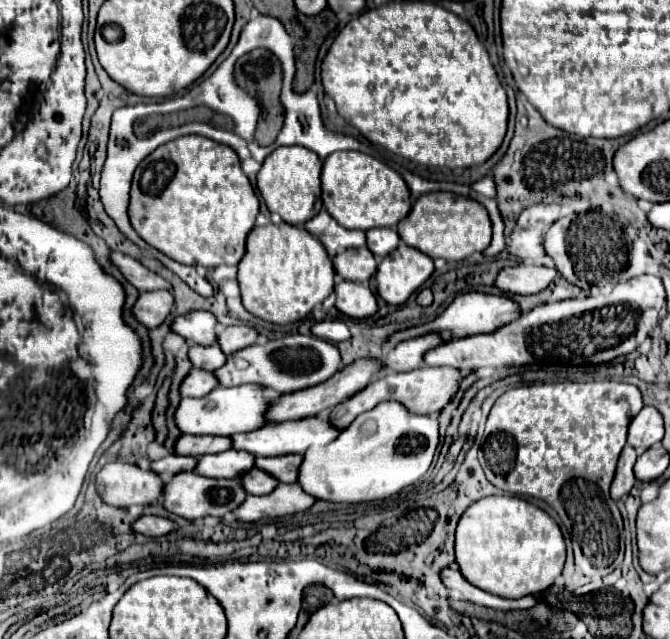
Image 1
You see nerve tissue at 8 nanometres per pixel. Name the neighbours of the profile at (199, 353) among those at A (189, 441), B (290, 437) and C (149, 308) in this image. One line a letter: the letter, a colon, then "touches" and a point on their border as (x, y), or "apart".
A: apart
B: apart
C: apart

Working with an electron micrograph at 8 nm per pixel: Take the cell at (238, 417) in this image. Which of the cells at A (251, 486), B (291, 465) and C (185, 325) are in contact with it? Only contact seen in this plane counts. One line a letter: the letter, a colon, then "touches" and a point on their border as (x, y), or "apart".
A: apart
B: apart
C: apart

